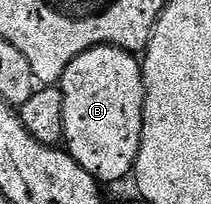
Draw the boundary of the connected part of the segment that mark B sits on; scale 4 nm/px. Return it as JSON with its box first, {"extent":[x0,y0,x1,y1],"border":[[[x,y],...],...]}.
{"extent":[58,46,144,184],"border":[[[92,46],[82,56],[78,56],[66,68],[64,77],[58,83],[62,96],[64,97],[64,141],[63,145],[68,151],[68,155],[73,158],[90,176],[94,176],[97,182],[107,184],[107,182],[120,182],[124,177],[131,175],[136,169],[138,152],[140,151],[140,141],[142,140],[142,128],[144,127],[144,67],[141,59],[131,50],[123,50],[117,46]]]}

